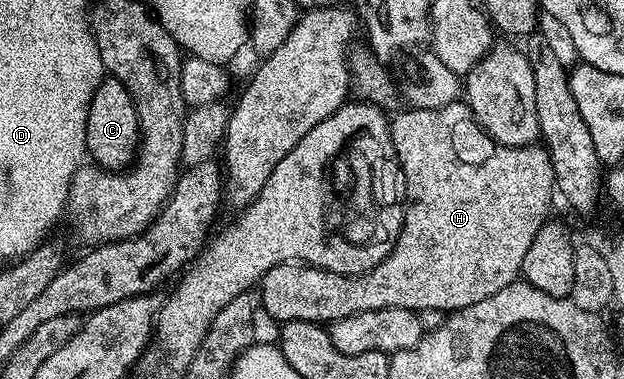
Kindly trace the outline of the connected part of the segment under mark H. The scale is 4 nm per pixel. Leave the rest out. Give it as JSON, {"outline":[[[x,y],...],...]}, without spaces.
{"outline":[[[463,100],[450,102],[445,108],[437,108],[436,110],[407,108],[404,114],[399,114],[396,118],[392,117],[390,123],[393,144],[405,176],[408,201],[405,207],[403,231],[399,234],[399,239],[393,248],[393,252],[389,252],[389,256],[384,262],[379,263],[377,266],[372,266],[370,270],[360,273],[358,276],[334,274],[328,270],[319,270],[315,266],[302,264],[288,264],[269,268],[269,272],[265,272],[261,283],[261,308],[265,312],[269,312],[269,316],[273,316],[281,324],[292,322],[293,320],[330,324],[341,320],[345,316],[353,316],[357,312],[369,312],[370,310],[380,310],[381,308],[405,308],[416,312],[424,312],[423,310],[454,312],[469,308],[481,300],[489,300],[489,296],[501,292],[501,288],[505,288],[510,282],[514,282],[520,277],[523,261],[525,260],[525,252],[529,252],[529,244],[533,244],[537,232],[541,229],[543,223],[548,221],[550,214],[547,213],[551,210],[551,194],[554,195],[556,193],[553,164],[546,149],[539,144],[529,146],[498,145],[483,131],[483,127],[476,122],[474,114],[471,113],[470,106]]]}

